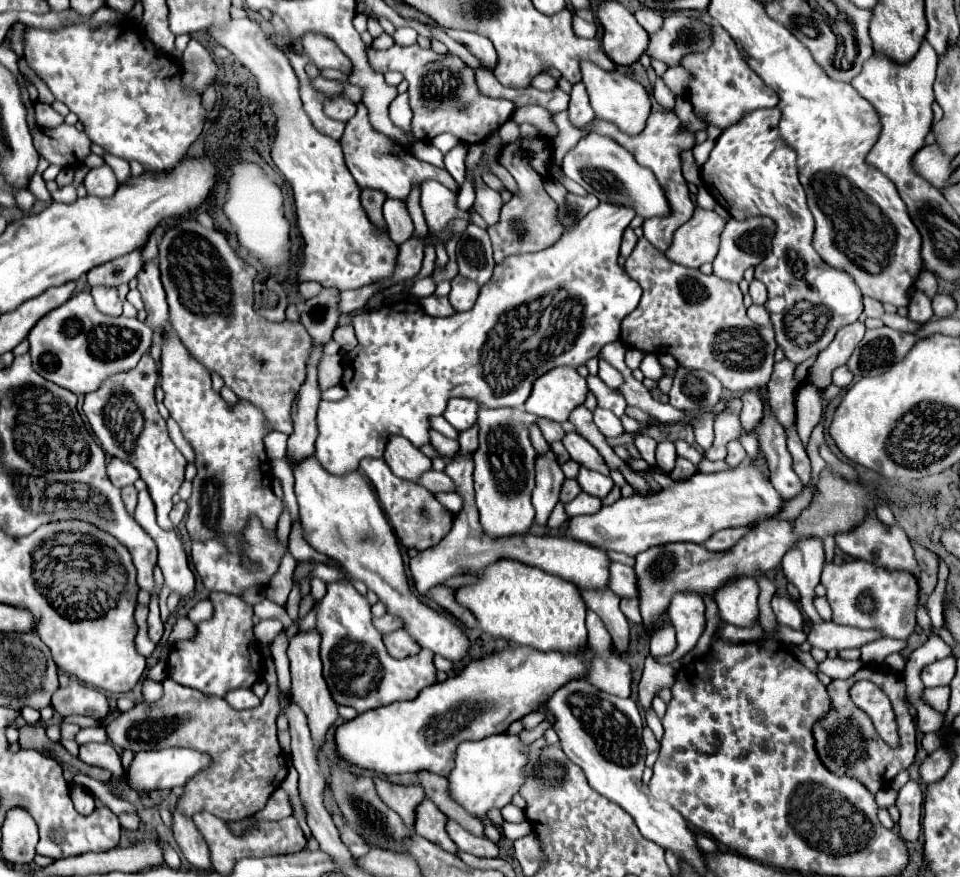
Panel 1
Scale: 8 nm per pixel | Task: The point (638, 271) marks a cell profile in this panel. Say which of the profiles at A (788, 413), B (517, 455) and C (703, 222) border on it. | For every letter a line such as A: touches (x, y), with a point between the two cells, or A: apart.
A: touches (771, 373)
B: apart
C: touches (678, 263)

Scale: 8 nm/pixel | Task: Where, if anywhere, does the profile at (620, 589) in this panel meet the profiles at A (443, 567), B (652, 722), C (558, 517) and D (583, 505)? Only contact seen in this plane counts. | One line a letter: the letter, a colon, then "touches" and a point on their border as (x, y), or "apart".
A: touches (609, 577)
B: apart
C: apart
D: apart

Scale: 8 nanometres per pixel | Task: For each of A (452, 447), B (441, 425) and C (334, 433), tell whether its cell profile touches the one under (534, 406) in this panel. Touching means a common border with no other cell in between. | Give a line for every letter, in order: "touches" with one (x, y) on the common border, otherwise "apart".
A: apart
B: apart
C: touches (544, 373)

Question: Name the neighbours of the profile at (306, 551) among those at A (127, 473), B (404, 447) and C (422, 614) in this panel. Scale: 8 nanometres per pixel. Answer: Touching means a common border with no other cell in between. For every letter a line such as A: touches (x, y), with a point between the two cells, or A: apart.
A: apart
B: apart
C: touches (311, 545)

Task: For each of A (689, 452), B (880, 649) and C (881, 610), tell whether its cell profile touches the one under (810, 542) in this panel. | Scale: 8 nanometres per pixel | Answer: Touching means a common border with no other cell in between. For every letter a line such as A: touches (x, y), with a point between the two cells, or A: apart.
A: apart
B: apart
C: touches (821, 572)

